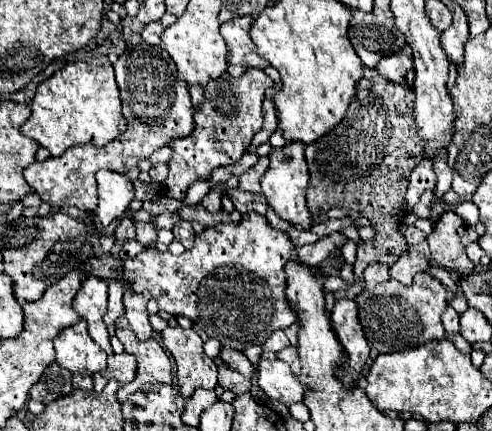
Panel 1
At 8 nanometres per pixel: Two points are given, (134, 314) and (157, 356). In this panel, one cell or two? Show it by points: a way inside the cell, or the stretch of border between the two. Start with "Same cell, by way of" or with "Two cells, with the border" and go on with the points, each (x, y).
Two cells, with the border (117, 328), (129, 328), (130, 332), (133, 332), (135, 337), (141, 341), (148, 341), (153, 338)

